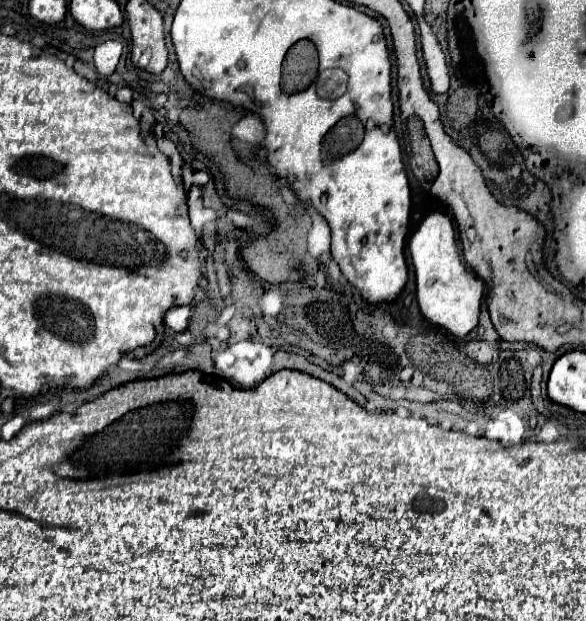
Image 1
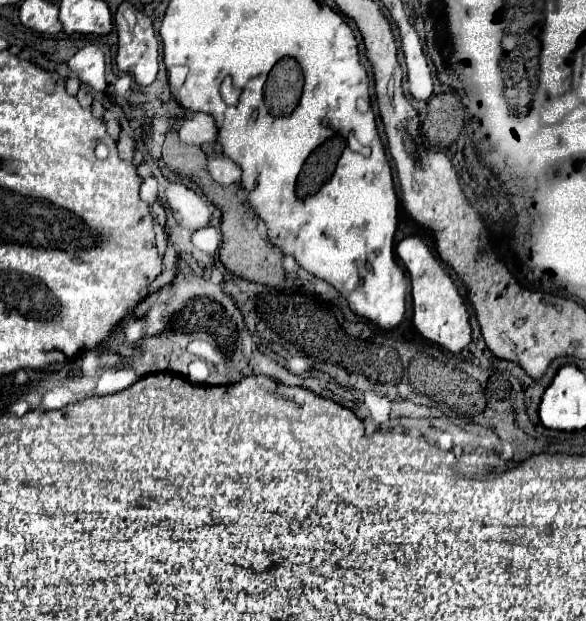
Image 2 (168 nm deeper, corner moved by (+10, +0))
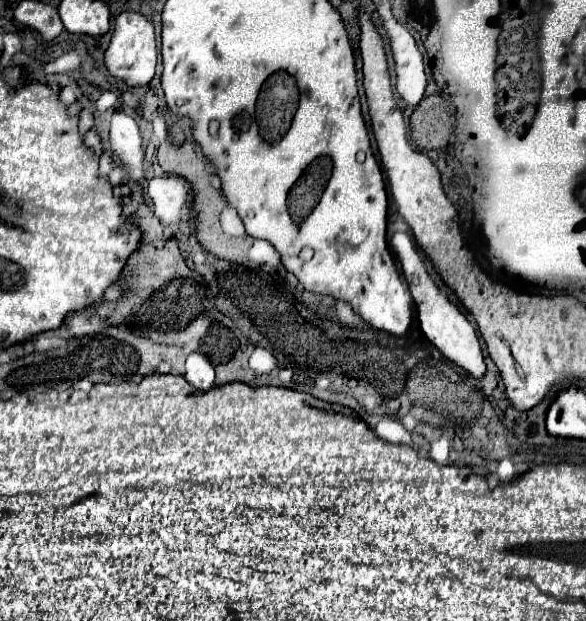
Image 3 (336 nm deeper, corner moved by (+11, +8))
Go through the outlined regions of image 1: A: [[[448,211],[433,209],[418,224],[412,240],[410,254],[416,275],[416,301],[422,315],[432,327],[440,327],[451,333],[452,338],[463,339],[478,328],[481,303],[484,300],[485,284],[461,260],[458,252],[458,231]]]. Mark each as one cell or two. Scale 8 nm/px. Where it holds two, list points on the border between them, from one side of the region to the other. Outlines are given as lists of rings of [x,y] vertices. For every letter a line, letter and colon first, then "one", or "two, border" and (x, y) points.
A: one

